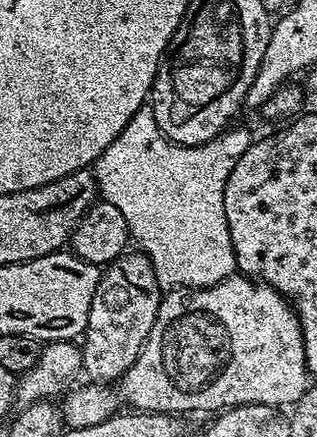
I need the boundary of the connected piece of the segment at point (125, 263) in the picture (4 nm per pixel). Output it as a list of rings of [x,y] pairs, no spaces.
[[[125,252],[103,267],[100,283],[94,292],[94,304],[90,304],[88,326],[82,335],[83,373],[93,383],[112,384],[138,360],[146,340],[150,336],[150,328],[154,328],[154,320],[158,316],[162,291],[158,284],[158,276],[154,276],[154,268],[148,255],[143,252]]]

